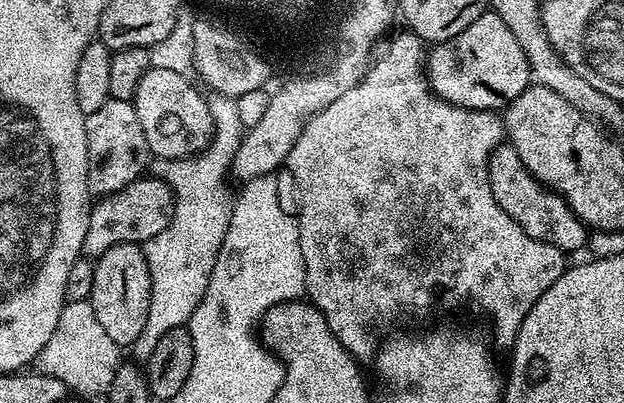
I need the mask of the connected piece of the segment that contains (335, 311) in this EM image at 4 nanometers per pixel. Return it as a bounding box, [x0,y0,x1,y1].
[285,31,567,362]

